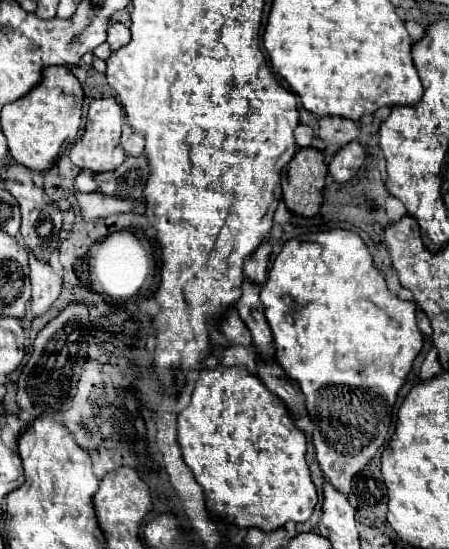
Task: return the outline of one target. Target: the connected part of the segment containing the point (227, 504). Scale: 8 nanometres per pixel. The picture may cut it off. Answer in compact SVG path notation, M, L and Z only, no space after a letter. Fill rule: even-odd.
M217 366L214 369L205 369L200 372L200 378L194 386L194 392L192 392L192 400L190 404L178 414L178 444L180 444L180 452L182 452L182 460L188 464L188 468L192 470L196 482L202 486L204 490L204 496L206 496L206 508L214 514L214 516L220 516L220 518L228 518L232 524L236 524L238 528L260 528L264 532L270 532L270 530L276 530L276 528L282 528L286 522L306 522L318 502L318 494L316 494L316 488L312 484L312 478L310 478L310 470L308 470L308 464L304 460L306 456L306 436L296 428L294 420L290 418L288 414L288 408L282 406L282 400L272 396L272 392L268 392L268 388L264 388L262 380L254 374L250 374L244 366L232 366L229 368L223 366Z

